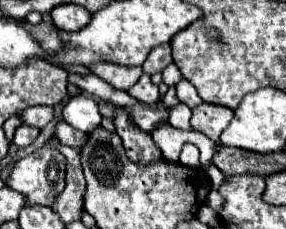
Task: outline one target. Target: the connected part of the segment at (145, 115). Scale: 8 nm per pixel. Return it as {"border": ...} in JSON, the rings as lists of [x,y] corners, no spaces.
{"border":[[[131,106],[127,108],[129,114],[133,116],[133,120],[137,122],[137,126],[145,132],[151,132],[155,128],[155,124],[159,124],[161,120],[167,120],[169,114],[165,108],[153,108],[153,106]]]}

